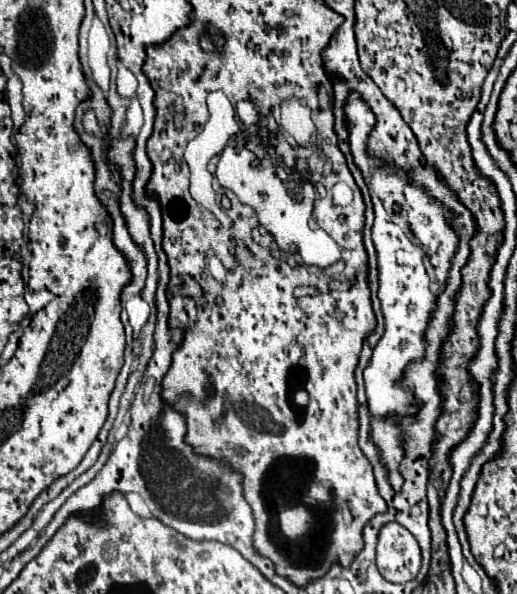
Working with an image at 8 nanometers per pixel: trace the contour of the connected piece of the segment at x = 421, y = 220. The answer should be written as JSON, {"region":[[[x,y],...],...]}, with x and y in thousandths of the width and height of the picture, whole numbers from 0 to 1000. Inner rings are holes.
{"region":[[[677,155],[673,172],[665,178],[677,219],[677,249],[685,259],[689,279],[700,286],[704,303],[716,316],[716,330],[723,340],[723,380],[720,404],[731,424],[735,444],[735,485],[731,502],[739,508],[739,529],[747,539],[747,559],[739,572],[727,579],[720,606],[704,623],[708,640],[708,667],[712,687],[720,697],[720,741],[735,754],[739,778],[754,791],[754,815],[762,825],[774,825],[778,801],[770,798],[770,781],[778,774],[778,731],[766,717],[766,700],[801,697],[805,684],[797,684],[797,663],[766,643],[778,633],[778,623],[797,606],[812,606],[820,599],[820,556],[839,522],[843,495],[859,485],[859,471],[870,451],[870,438],[886,414],[882,391],[867,380],[859,347],[847,337],[828,333],[812,316],[797,313],[781,290],[766,283],[747,283],[723,266],[708,263],[708,229],[720,219],[727,199],[708,178],[708,172]],[[743,303],[762,306],[762,320],[750,323],[743,316]]]}

